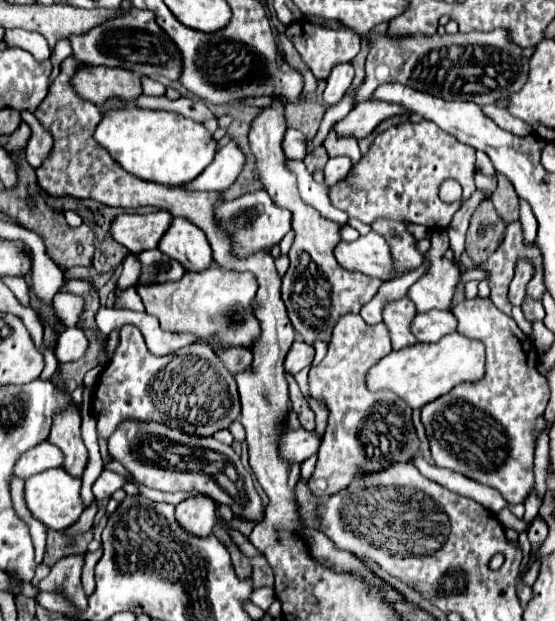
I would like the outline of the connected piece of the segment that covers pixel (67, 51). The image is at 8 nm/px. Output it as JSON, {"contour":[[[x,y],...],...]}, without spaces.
{"contour":[[[68,39],[59,40],[54,47],[50,60],[53,65],[52,74],[49,78],[50,83],[54,81],[56,76],[60,73],[60,64],[62,61],[72,54],[72,48]]]}

